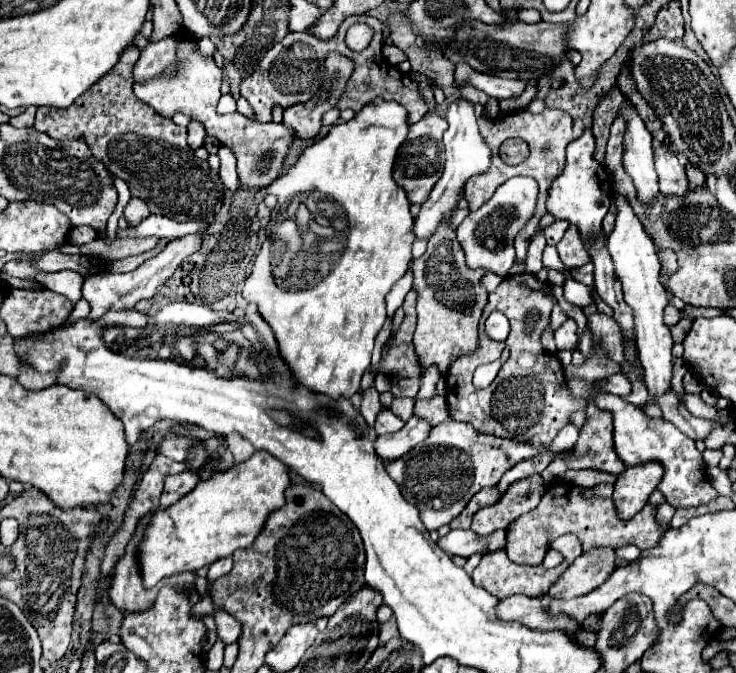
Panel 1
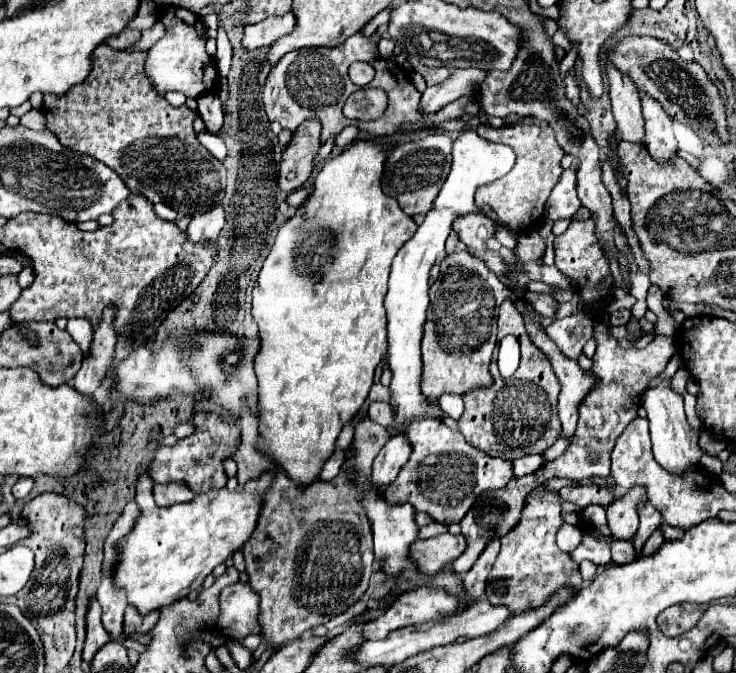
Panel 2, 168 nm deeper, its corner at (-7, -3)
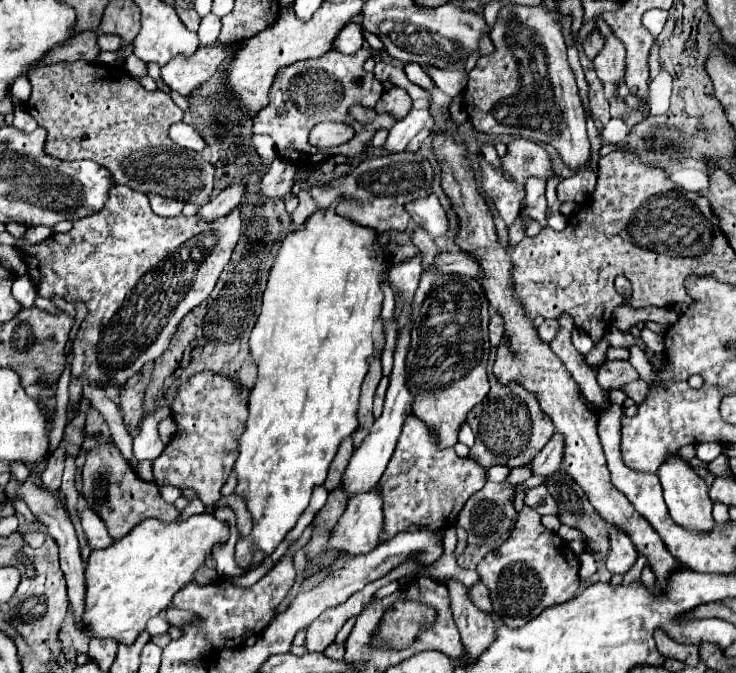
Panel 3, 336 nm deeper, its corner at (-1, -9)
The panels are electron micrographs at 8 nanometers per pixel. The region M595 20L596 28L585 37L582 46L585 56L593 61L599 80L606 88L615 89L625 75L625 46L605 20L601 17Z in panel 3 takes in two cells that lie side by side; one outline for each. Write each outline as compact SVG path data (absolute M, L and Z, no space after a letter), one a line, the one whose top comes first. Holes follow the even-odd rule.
M601 17L596 18L596 30L602 34L605 44L602 47L601 53L598 53L592 59L595 74L603 85L609 89L618 87L625 75L625 46L617 36L614 35L612 27L607 24Z
M596 29L592 30L585 38L582 44L584 52L586 53L585 56L592 60L598 53L601 53L605 40L603 40L602 34L598 33Z

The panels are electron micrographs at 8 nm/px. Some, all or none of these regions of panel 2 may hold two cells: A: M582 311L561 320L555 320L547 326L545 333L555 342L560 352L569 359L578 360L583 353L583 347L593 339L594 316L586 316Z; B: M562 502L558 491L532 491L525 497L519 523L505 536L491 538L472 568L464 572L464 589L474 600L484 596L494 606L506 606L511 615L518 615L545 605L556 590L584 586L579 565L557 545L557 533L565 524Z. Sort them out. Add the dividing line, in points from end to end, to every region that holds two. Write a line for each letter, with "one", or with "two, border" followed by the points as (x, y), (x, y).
A: one
B: two, border (501, 537), (499, 550), (487, 575), (484, 595)

